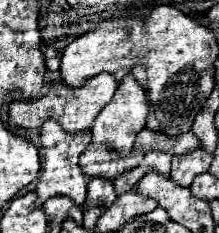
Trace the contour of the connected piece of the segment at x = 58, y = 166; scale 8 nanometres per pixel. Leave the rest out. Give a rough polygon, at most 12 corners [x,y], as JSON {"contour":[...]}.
{"contour":[[47,119],[41,127],[37,203],[67,195],[83,205],[89,179],[79,155],[91,131],[71,135]]}

